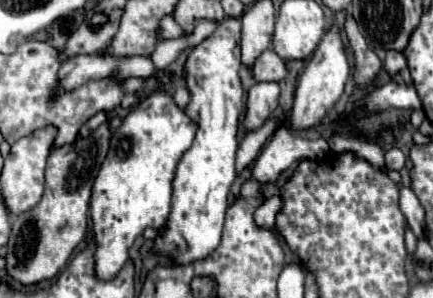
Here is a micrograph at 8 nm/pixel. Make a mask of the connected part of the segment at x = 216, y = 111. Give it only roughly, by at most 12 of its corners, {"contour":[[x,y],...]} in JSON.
{"contour":[[241,21],[185,61],[197,125],[155,251],[187,265],[221,241],[243,113]]}

